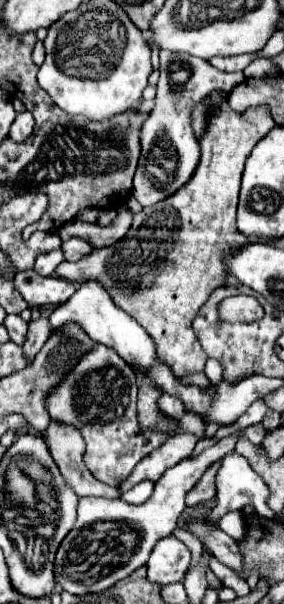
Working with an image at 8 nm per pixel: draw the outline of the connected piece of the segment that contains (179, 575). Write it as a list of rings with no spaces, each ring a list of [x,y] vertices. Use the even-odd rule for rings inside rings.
[[[166,536],[162,538],[162,542],[156,542],[146,562],[148,580],[156,584],[182,582],[188,564],[190,564],[190,550],[174,536]]]

